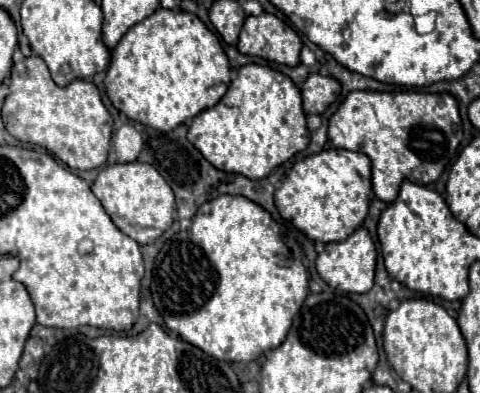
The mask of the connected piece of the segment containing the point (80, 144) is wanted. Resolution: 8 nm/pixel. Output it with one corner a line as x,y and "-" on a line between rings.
31,55
31,57
23,57
13,65
9,89
11,93
3,103
3,123
13,137
49,149
57,159
67,163
71,169
95,169
107,161
111,133
113,133
113,119
101,101
99,89
91,81
73,79
69,85
59,87
51,79
45,61
39,55

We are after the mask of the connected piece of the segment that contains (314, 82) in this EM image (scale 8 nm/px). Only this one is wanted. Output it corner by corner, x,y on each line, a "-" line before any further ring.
309,73
309,77
301,83
305,113
321,115
339,97
339,93
341,93
341,83
335,77

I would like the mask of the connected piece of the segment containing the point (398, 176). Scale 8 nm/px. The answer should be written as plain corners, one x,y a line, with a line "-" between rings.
351,91
339,109
329,119
329,141
335,147
361,151
371,159
371,186
375,195
391,203
397,199
397,191
403,179
419,185
435,183
443,169
455,161
459,143
463,139
459,103
449,93
425,93
425,91

